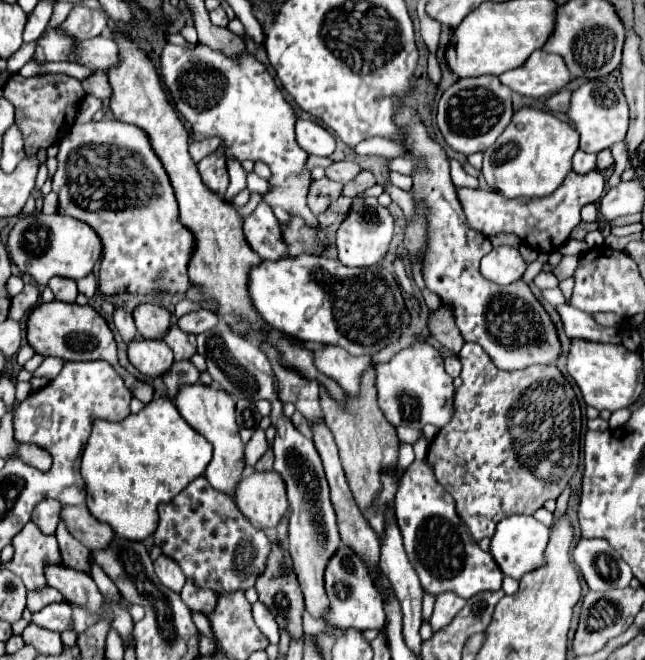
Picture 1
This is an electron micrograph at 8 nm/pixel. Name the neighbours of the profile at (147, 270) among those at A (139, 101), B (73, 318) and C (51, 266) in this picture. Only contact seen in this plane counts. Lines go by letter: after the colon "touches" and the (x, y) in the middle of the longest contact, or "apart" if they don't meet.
A: touches (170, 185)
B: apart
C: touches (92, 229)

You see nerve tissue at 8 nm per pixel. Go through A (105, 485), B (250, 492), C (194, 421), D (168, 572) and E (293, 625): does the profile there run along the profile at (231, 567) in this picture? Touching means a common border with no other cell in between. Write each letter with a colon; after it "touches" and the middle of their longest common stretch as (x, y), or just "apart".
A: touches (170, 500)
B: touches (247, 518)
C: touches (217, 488)
D: touches (176, 565)
E: touches (265, 563)

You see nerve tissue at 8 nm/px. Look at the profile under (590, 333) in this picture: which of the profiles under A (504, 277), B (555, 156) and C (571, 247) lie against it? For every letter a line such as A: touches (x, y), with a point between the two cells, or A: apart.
A: apart
B: apart
C: apart

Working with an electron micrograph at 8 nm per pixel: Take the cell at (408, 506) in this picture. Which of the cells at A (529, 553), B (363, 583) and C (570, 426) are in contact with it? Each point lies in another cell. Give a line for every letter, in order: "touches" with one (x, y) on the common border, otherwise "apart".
A: touches (496, 563)
B: apart
C: touches (453, 501)

